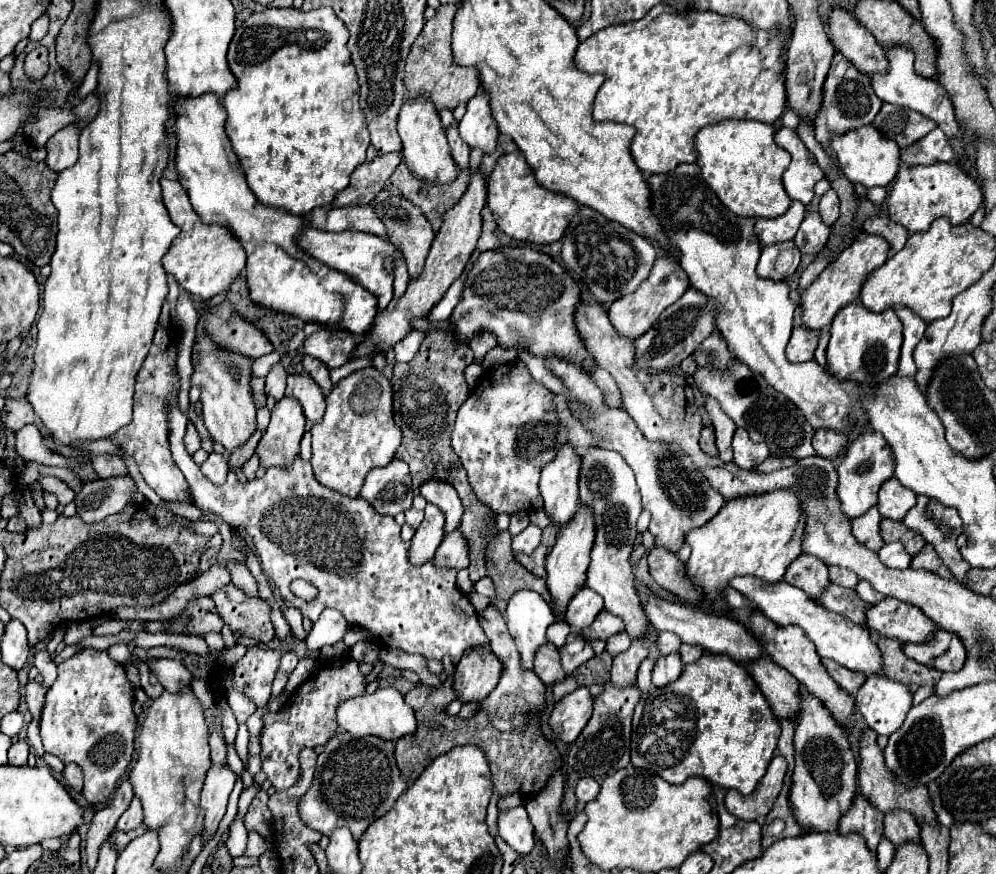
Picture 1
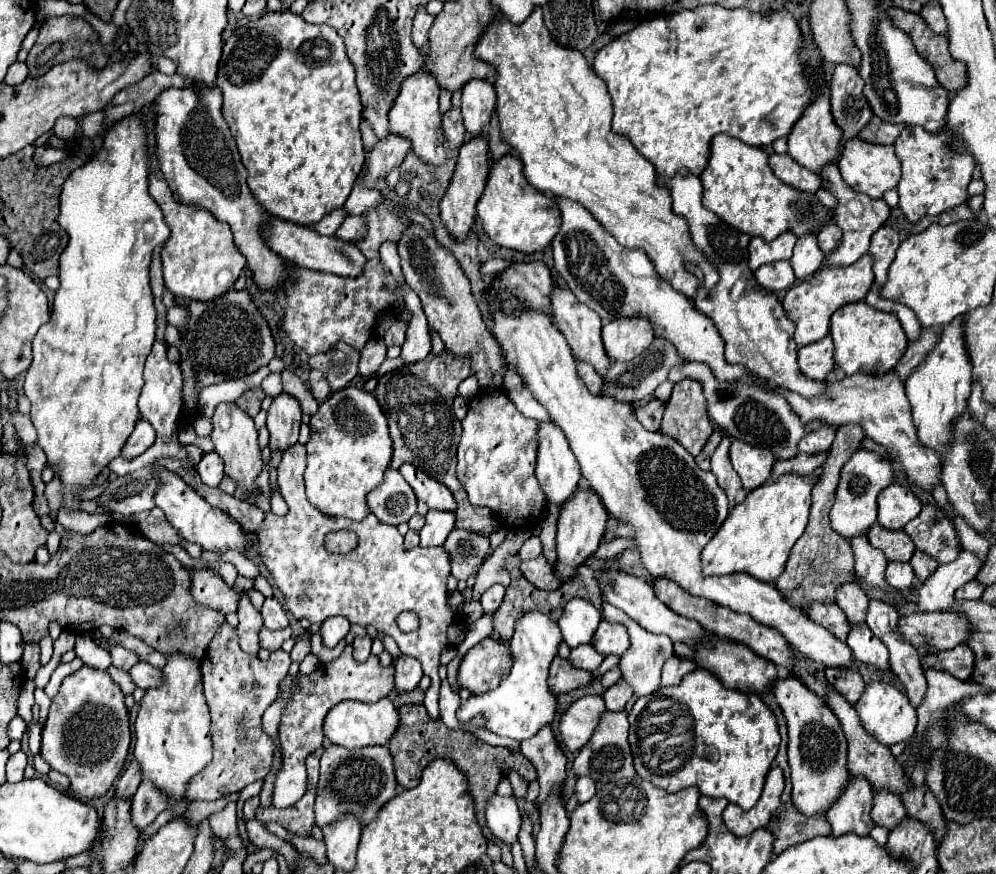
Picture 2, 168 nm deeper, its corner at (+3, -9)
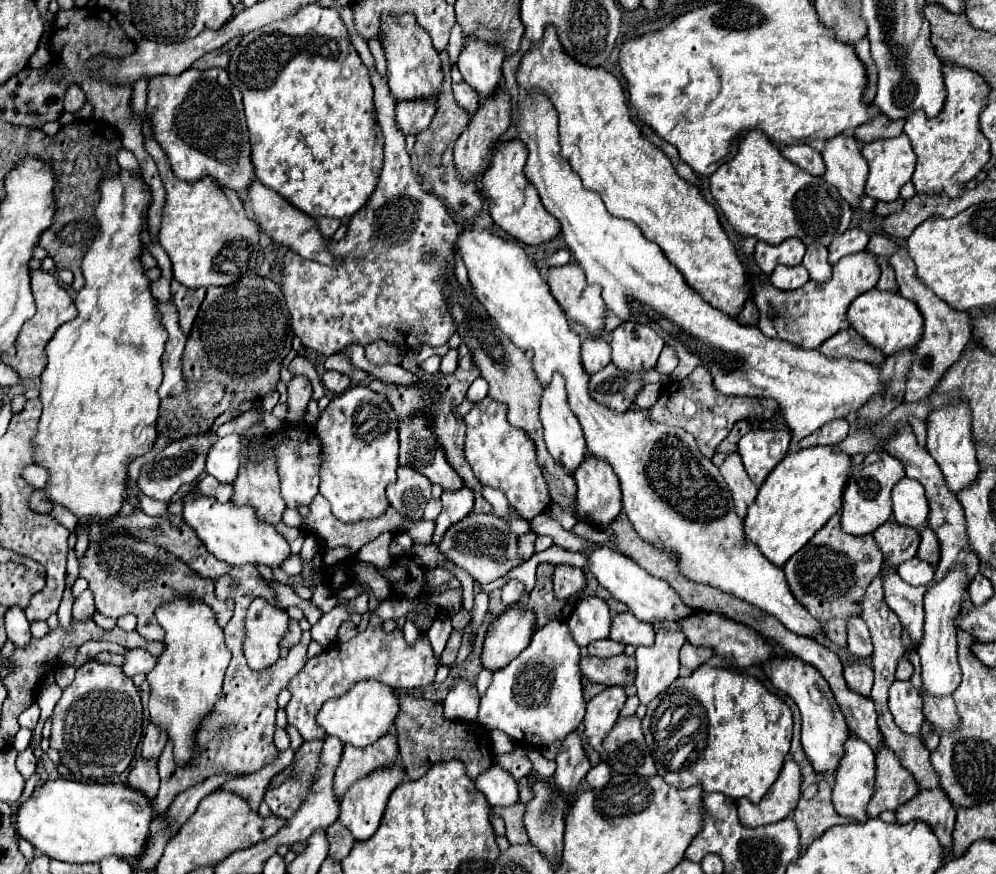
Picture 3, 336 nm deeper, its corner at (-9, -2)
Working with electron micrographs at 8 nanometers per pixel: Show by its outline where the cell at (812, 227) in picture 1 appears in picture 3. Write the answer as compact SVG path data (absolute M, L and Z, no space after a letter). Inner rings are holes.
M810 244L806 248L806 256L802 260L804 268L810 272L810 280L822 284L822 282L828 282L830 276L832 276L832 266L828 264L828 250L824 246L814 246Z

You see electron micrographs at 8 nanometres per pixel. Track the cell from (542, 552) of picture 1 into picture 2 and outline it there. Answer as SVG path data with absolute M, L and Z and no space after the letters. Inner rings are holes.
M538 555L536 559L530 561L522 561L520 565L524 577L538 589L546 589L546 591L554 591L560 581L552 571L552 565L548 565L548 561L544 559L544 555Z

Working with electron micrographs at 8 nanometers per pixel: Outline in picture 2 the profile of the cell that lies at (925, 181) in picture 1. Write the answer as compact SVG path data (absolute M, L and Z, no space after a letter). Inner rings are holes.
M906 127L906 133L894 143L896 157L902 163L902 179L898 183L898 195L904 217L916 225L926 215L940 215L946 209L958 207L968 201L968 183L974 171L974 159L970 155L958 155L950 149L950 137L946 131L934 135L922 127Z

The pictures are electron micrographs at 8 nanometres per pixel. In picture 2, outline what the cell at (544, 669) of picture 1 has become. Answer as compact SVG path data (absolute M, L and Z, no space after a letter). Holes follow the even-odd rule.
M554 657L552 665L550 665L548 685L554 695L560 695L560 693L566 693L566 691L586 685L590 679L592 679L592 673L586 673L582 669L574 669L566 659Z

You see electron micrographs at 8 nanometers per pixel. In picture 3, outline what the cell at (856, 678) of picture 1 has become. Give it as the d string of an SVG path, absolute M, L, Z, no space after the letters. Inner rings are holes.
M850 664L844 668L844 680L846 680L848 688L862 694L862 696L870 694L872 678L874 678L872 668L866 664Z

